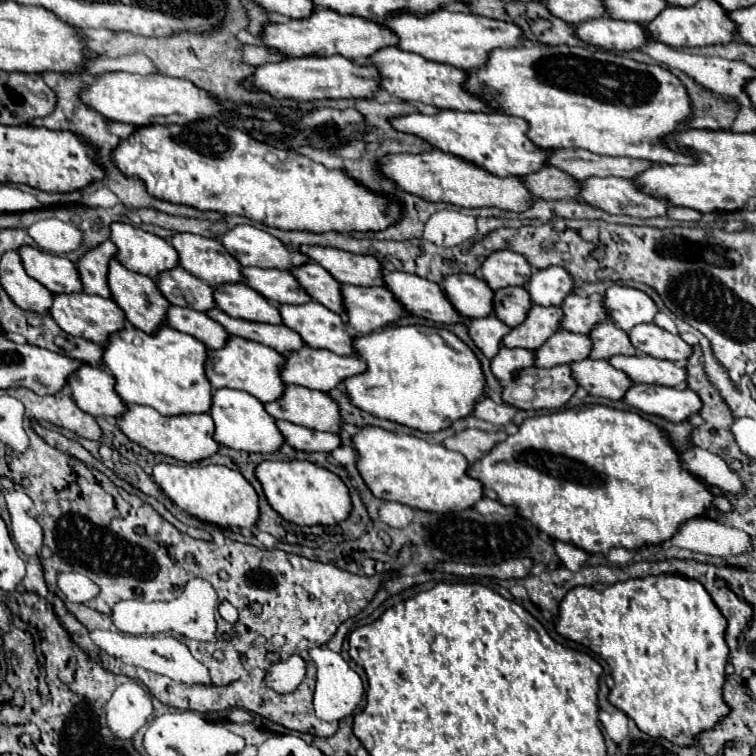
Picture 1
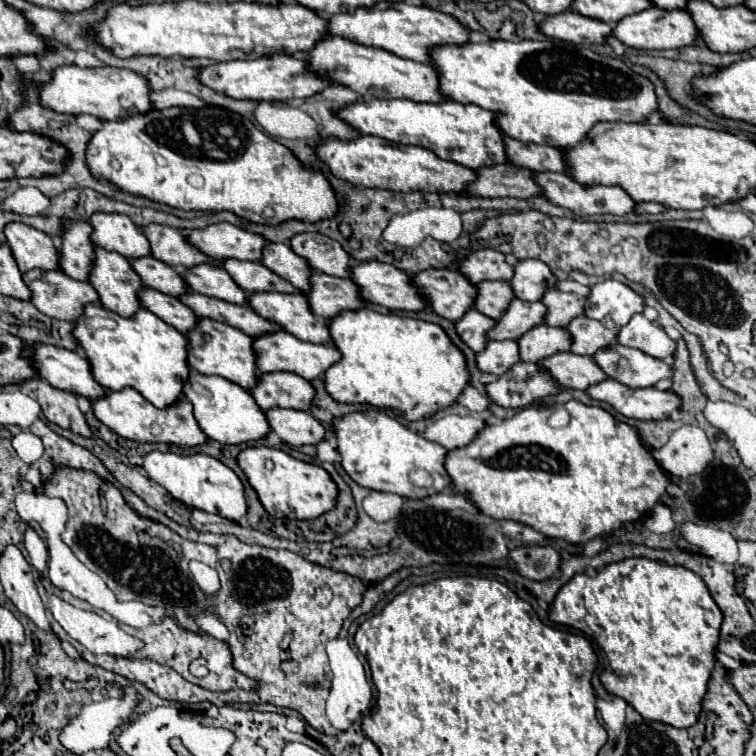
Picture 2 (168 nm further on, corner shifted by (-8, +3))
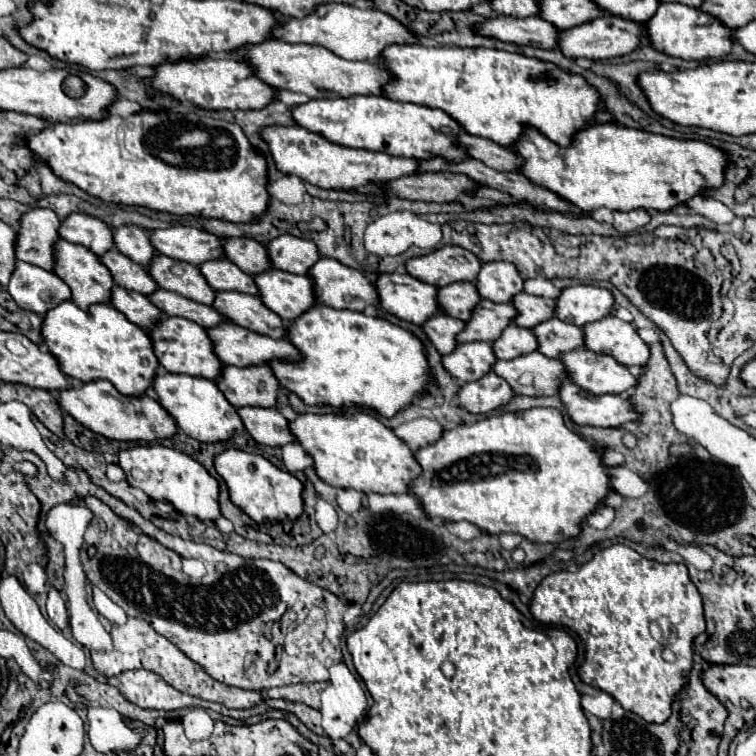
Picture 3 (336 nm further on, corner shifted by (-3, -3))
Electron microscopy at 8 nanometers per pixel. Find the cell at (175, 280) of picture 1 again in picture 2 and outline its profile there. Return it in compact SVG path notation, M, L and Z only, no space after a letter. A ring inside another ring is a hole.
M152 256L130 258L130 266L140 276L142 284L148 288L154 288L158 292L164 292L164 294L170 294L176 298L188 290L184 278L176 270L172 270L168 264L156 260Z

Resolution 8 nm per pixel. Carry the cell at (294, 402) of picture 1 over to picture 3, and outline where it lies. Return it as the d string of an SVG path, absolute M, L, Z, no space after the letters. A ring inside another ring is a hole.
M223 366L223 378L217 380L217 386L235 408L275 408L283 390L269 366Z

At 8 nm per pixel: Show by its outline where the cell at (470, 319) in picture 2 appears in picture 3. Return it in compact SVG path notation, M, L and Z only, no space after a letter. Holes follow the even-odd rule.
M435 314L431 320L423 324L423 330L431 338L431 342L437 346L437 350L447 356L455 352L457 348L457 334L465 330L465 322L459 322L457 318L447 318L447 314Z

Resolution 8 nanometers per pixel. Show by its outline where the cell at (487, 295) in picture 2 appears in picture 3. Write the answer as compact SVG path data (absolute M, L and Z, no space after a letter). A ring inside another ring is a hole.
M453 282L439 288L439 304L441 310L453 318L463 322L471 320L473 310L481 302L481 294L473 282Z

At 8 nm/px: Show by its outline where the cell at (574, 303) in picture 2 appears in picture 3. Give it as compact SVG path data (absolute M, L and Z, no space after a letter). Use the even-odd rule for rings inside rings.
M517 294L513 298L513 306L519 310L519 316L515 318L515 324L521 328L535 328L541 322L547 322L555 316L557 302L551 298L541 298L533 294Z

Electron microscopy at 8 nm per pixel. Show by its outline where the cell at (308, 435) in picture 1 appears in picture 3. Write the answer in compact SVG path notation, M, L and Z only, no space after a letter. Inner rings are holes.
M239 408L237 410L247 432L263 446L285 446L297 442L295 434L289 428L289 420L277 408Z

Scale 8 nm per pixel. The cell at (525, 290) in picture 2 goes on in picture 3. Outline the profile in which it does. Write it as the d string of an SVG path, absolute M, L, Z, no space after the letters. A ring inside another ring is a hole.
M485 262L477 278L477 288L491 302L513 302L513 296L523 292L525 278L511 262Z

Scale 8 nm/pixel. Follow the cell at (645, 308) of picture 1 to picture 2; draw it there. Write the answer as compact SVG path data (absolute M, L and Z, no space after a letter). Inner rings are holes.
M604 280L590 286L590 294L584 304L584 316L602 320L602 316L610 314L618 326L624 326L634 314L642 312L642 308L644 298L632 288L618 280Z

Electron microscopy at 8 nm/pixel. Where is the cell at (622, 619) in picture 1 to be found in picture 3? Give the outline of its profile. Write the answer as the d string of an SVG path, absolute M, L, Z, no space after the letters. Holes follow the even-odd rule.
M615 544L597 552L589 562L585 562L577 572L555 572L547 576L535 590L531 600L531 614L535 620L547 626L563 626L579 634L587 644L587 660L579 668L579 676L585 684L595 686L611 694L625 710L639 714L647 722L663 724L671 716L671 702L687 688L689 672L693 668L693 640L705 630L705 616L699 592L689 580L685 564L659 564L647 560L635 550ZM667 618L673 626L667 644L661 644L651 634L651 624ZM663 650L671 650L677 660L667 662Z

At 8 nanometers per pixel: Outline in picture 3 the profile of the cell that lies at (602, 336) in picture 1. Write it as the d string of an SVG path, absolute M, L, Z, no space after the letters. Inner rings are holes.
M551 318L533 328L539 340L539 352L549 358L559 358L563 352L573 352L585 346L585 332L569 322Z

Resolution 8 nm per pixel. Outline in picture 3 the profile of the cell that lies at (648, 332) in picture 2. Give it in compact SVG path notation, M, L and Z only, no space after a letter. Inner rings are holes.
M617 316L603 318L603 322L593 322L591 326L583 326L583 330L585 330L585 346L593 352L611 354L611 356L615 356L615 360L619 360L627 366L645 366L649 360L649 346L637 334L635 326L619 320Z

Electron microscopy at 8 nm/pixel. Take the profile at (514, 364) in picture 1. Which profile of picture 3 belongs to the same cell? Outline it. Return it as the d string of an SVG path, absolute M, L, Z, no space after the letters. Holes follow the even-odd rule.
M487 342L459 344L455 352L443 356L445 368L451 372L453 378L461 382L473 382L483 378L485 374L491 372L495 362L497 356L493 352L493 346Z

